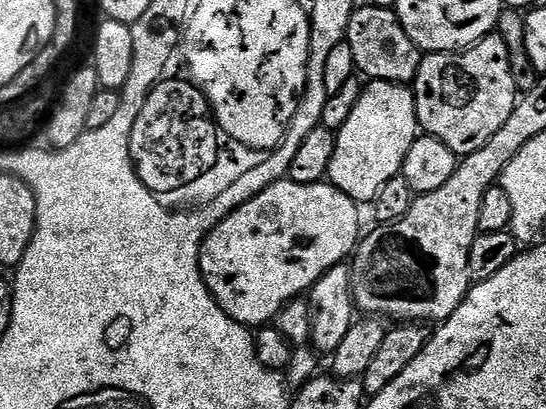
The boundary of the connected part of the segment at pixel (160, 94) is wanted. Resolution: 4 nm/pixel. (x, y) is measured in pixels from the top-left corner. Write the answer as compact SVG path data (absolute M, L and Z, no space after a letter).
M165 84L155 94L149 94L130 134L130 158L142 184L158 196L166 196L165 194L185 188L216 169L215 136L205 118L205 104L199 94L183 84Z

